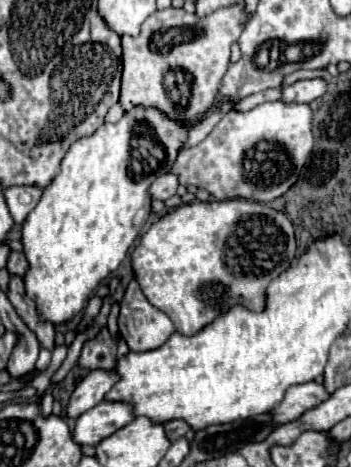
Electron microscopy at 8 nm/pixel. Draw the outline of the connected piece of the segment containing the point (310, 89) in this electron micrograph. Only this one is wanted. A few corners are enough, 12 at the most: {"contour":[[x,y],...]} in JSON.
{"contour":[[325,78],[299,80],[283,90],[281,100],[311,104],[325,96]]}

